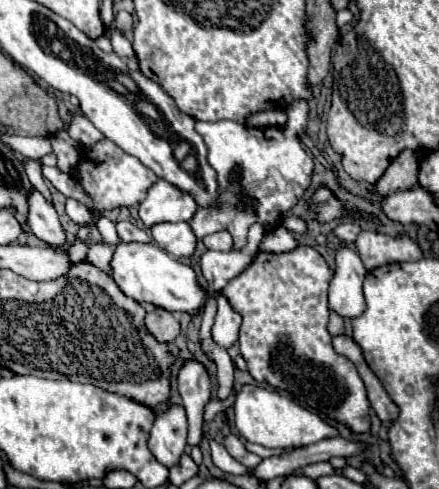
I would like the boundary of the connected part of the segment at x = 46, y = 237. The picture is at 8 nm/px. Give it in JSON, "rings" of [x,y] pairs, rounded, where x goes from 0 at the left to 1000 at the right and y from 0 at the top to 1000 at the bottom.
{"rings":[[[73,382],[73,399],[64,399],[64,460],[77,481],[109,501],[146,501],[146,468],[132,452],[132,436],[118,415],[100,407],[100,399]]]}

